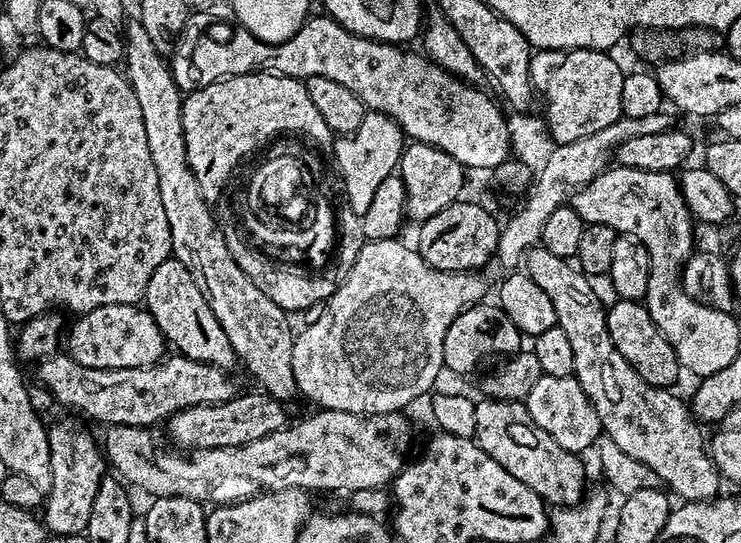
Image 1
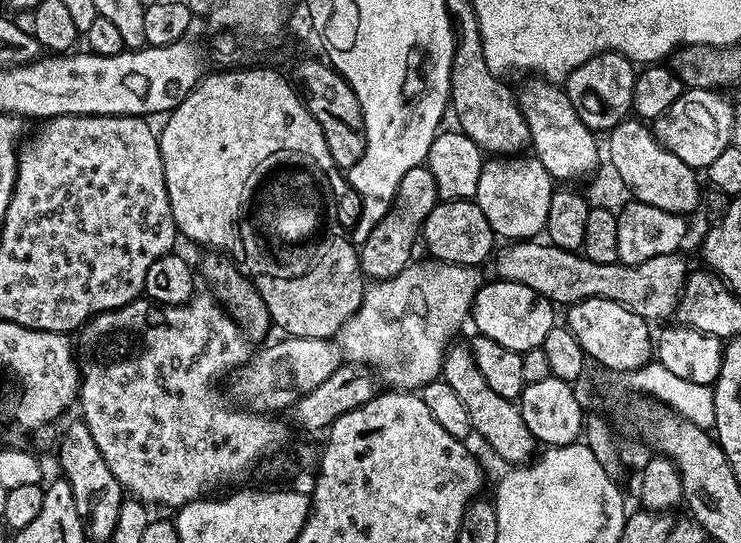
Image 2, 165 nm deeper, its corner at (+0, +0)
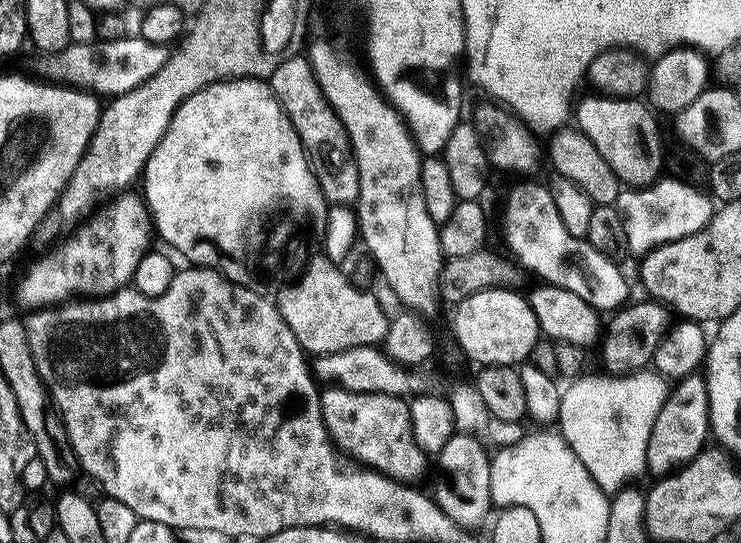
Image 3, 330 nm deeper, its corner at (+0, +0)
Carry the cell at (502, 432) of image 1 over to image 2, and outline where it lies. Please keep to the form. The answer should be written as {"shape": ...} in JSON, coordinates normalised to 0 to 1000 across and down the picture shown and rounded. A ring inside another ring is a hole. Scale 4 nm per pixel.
{"shape":[[[611,632],[599,650],[594,692],[611,715],[613,726],[618,726],[623,748],[629,748],[637,796],[648,801],[677,845],[687,847],[687,856],[709,853],[719,838],[721,812],[700,750],[692,738],[677,733],[677,726],[667,726],[667,718],[656,711],[656,696],[650,696],[650,681],[645,681],[637,657],[637,643],[630,632]]]}

